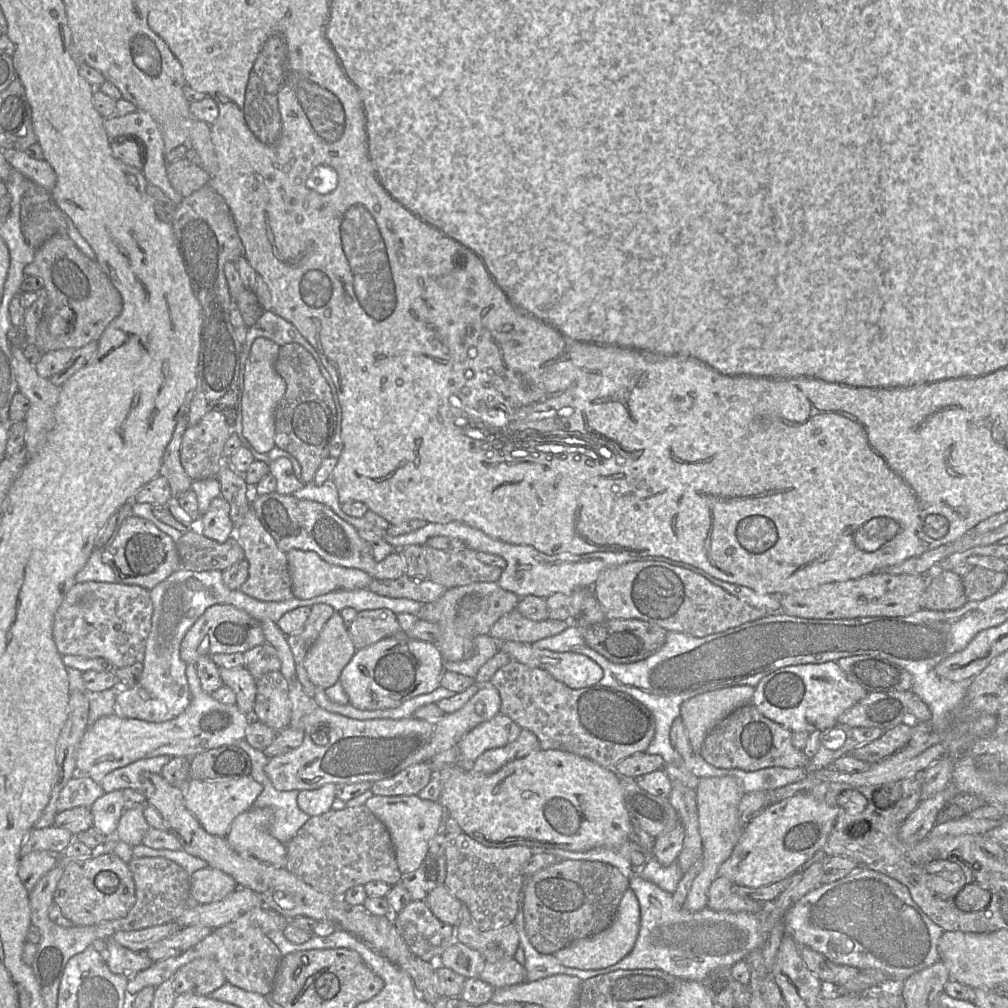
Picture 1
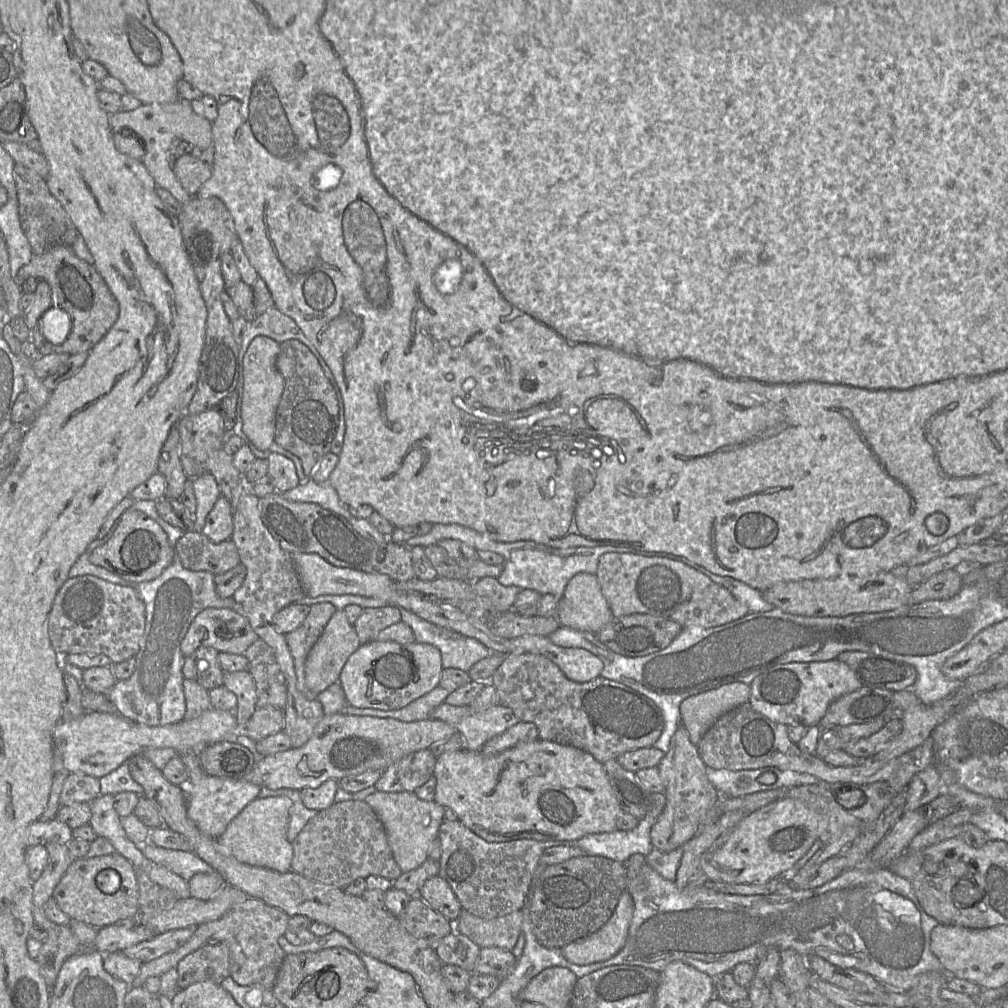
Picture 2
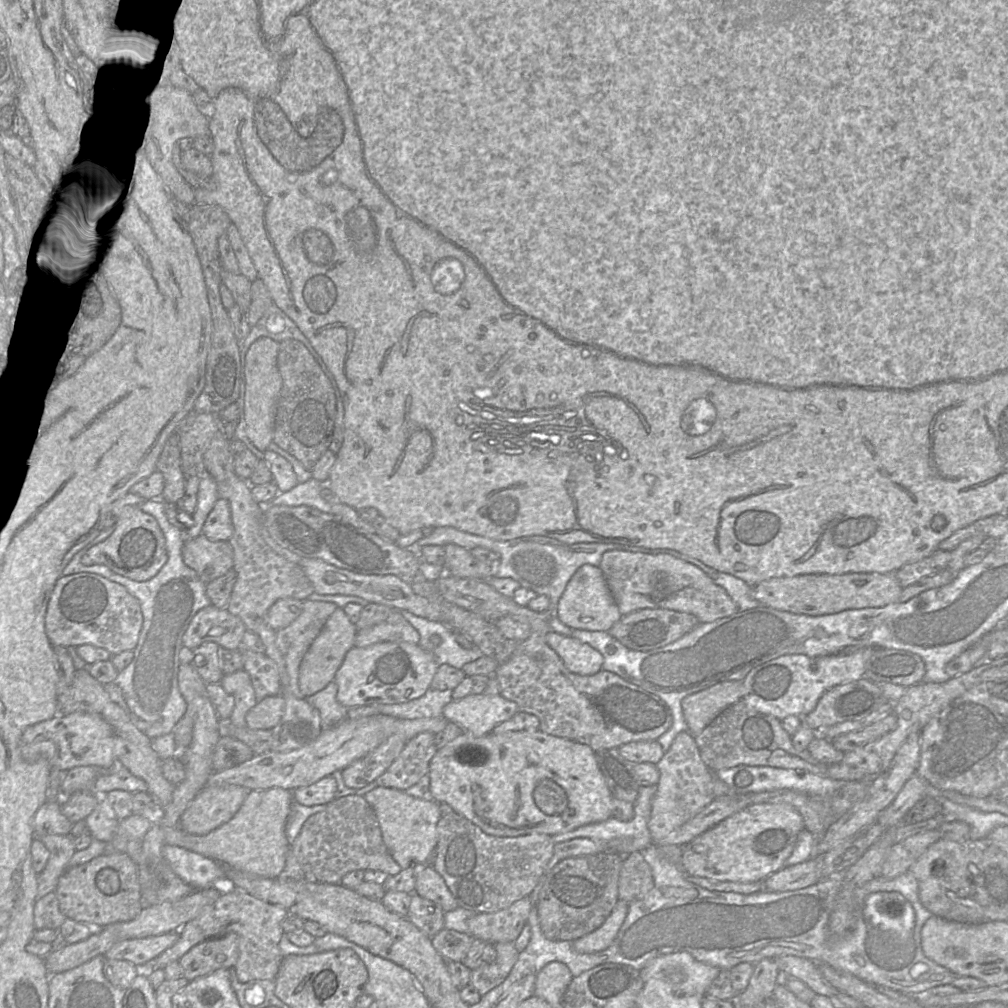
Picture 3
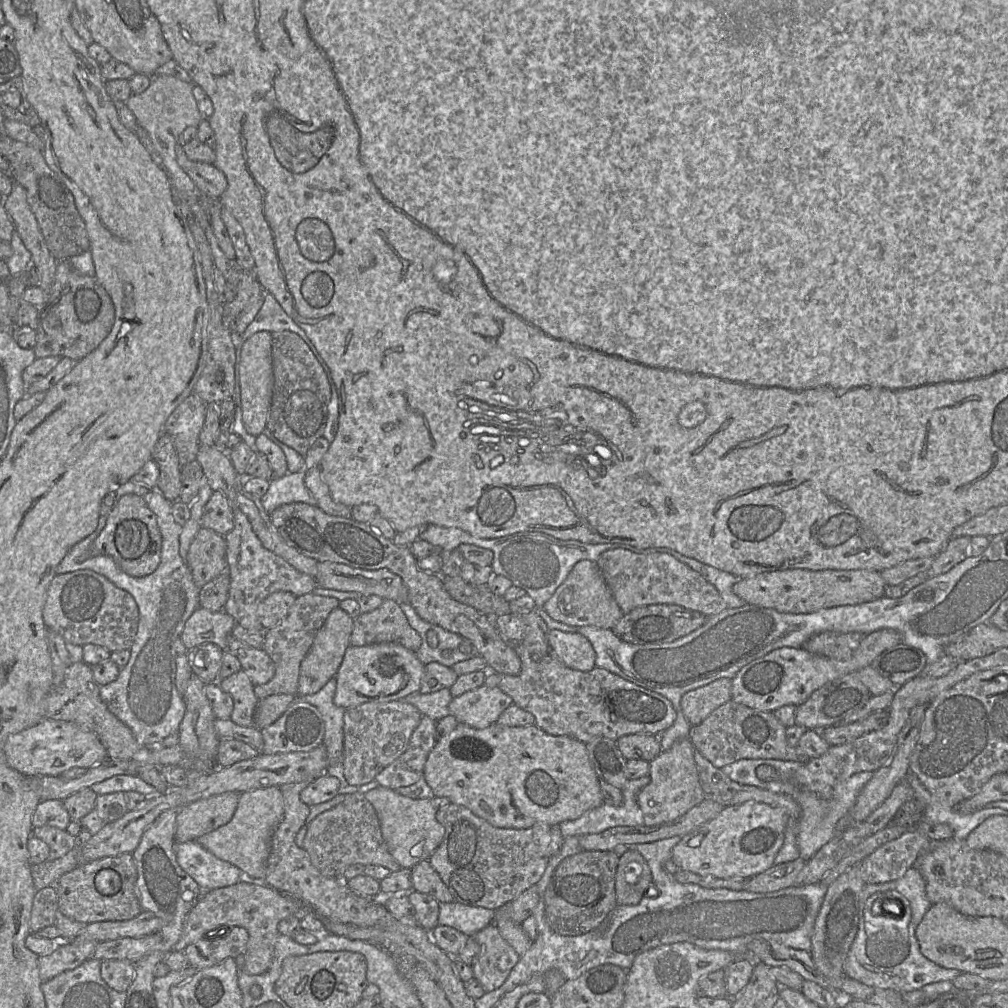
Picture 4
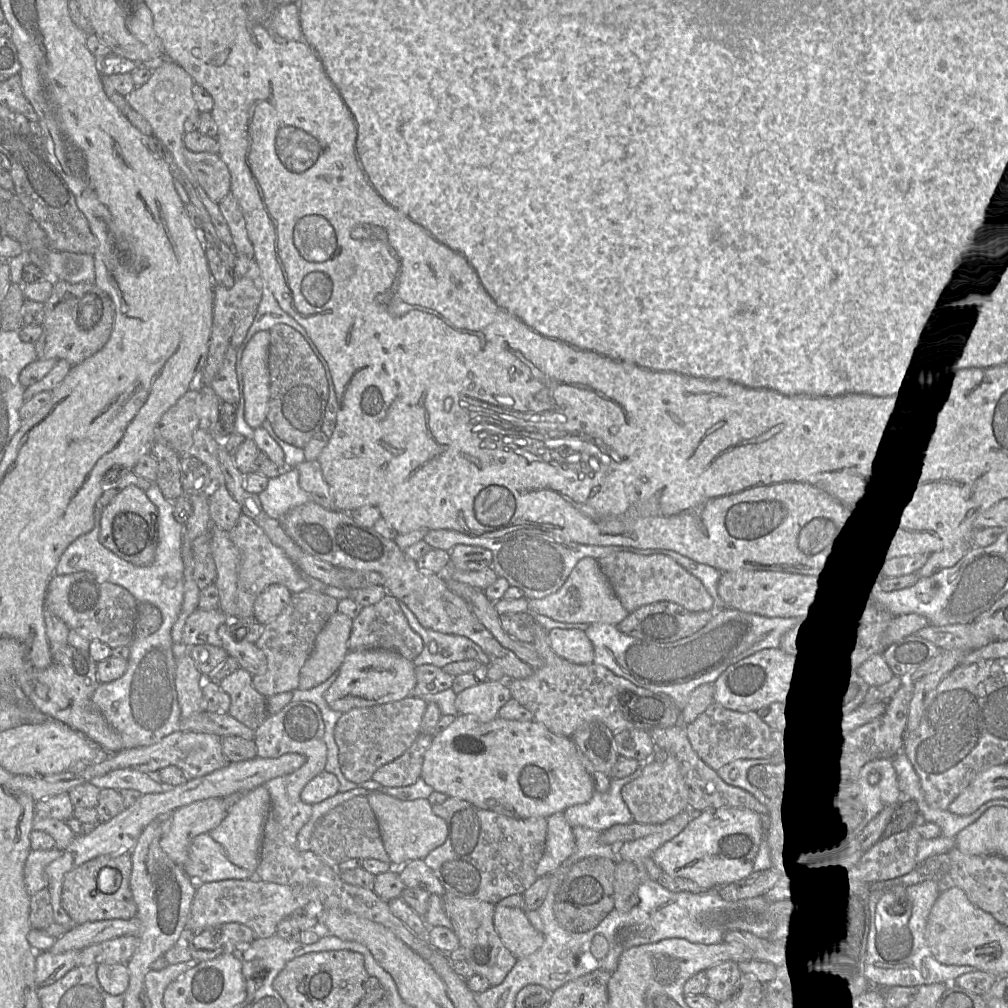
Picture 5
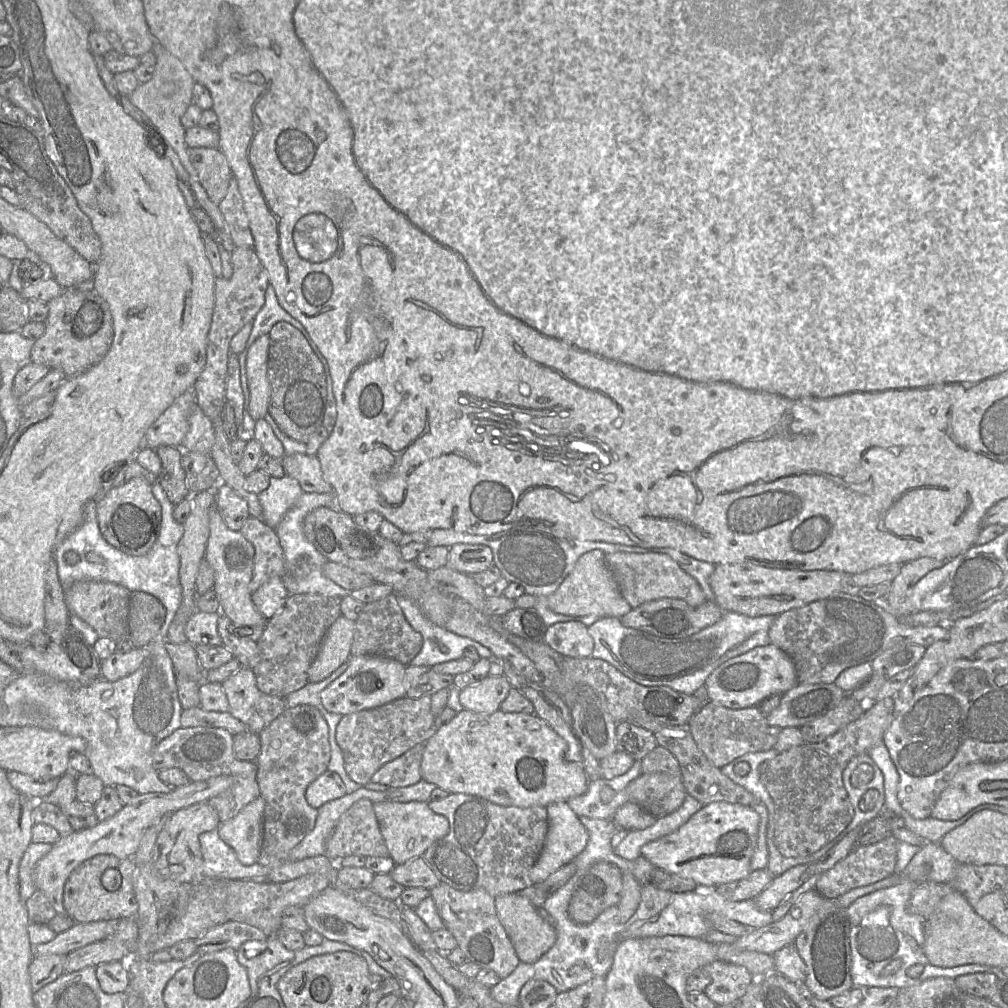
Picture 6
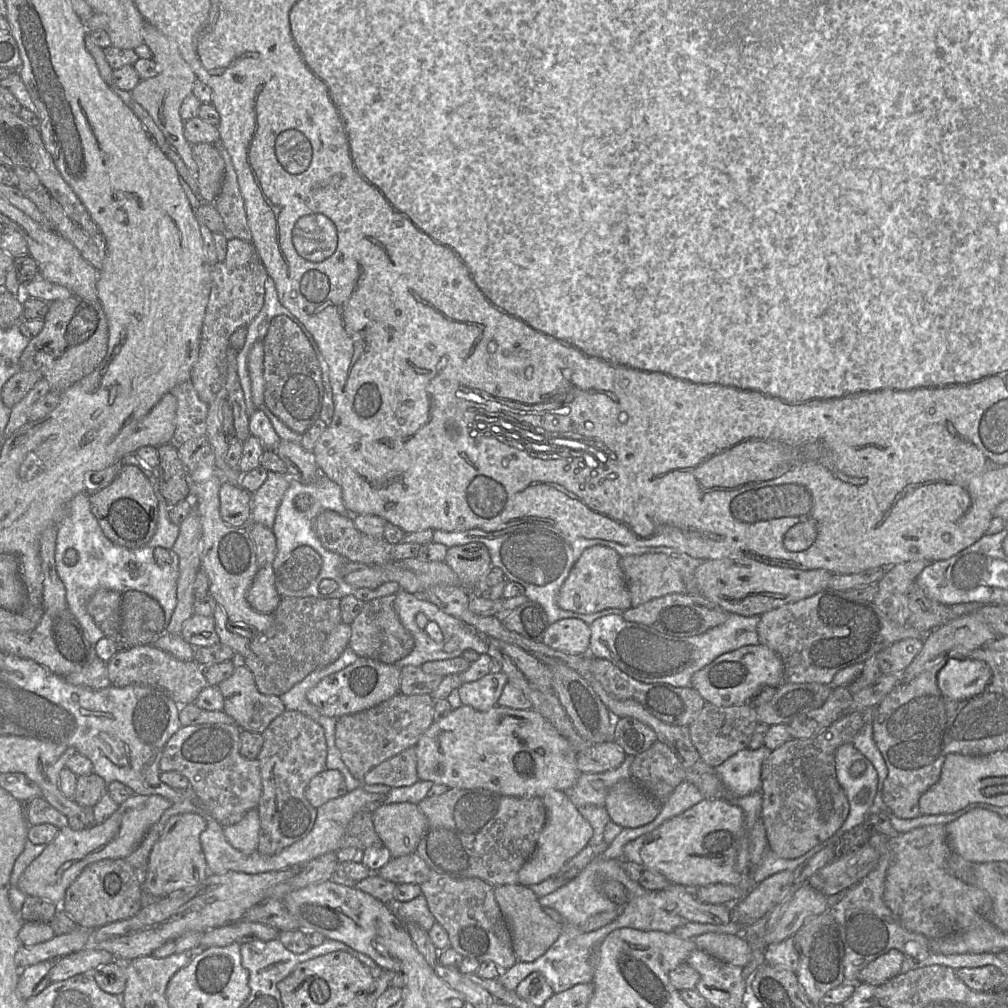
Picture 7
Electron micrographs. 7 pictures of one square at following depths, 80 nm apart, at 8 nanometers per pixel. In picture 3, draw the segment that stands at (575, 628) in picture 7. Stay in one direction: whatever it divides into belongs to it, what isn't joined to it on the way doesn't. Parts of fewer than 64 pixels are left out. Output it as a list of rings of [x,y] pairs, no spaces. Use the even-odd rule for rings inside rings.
[[[551,630],[545,636],[545,641],[559,655],[570,672],[593,675],[602,669],[602,654],[587,643]]]

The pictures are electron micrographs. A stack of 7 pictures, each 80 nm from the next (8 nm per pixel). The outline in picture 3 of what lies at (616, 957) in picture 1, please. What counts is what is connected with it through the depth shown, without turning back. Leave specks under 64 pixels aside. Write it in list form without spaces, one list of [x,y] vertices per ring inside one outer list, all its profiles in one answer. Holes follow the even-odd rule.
[[[618,900],[611,914],[599,928],[572,941],[574,950],[580,954],[591,954],[607,949],[625,921],[628,907],[629,903]]]

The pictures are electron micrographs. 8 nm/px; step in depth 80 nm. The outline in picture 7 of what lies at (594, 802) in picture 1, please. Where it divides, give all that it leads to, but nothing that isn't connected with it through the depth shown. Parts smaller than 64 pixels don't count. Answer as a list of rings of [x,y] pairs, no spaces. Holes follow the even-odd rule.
[[[497,704],[486,711],[479,711],[469,705],[461,705],[444,718],[434,721],[420,737],[415,749],[418,779],[449,788],[486,788],[508,796],[543,798],[549,790],[564,791],[576,785],[581,774],[577,753],[571,744],[533,708],[515,709]]]

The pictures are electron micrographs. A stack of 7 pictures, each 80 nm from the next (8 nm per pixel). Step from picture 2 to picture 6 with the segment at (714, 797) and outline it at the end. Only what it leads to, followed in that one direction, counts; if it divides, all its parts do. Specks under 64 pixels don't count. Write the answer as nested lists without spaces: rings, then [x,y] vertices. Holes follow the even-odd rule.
[[[666,772],[641,774],[624,789],[628,801],[660,818],[676,811],[689,794],[681,776]]]

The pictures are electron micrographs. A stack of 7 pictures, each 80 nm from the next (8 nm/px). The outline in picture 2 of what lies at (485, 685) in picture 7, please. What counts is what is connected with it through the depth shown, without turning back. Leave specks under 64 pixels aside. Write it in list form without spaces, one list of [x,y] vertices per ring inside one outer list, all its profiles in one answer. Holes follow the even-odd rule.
[[[442,703],[435,708],[431,719],[441,720],[464,736],[464,747],[470,751],[482,751],[485,743],[519,722],[513,711],[501,704],[474,713],[469,705],[453,706]]]

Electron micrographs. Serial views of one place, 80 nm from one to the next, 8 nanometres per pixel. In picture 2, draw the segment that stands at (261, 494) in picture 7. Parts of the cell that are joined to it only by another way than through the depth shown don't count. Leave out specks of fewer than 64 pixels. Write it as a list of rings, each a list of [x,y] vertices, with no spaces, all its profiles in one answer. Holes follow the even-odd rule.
[[[308,478],[297,487],[280,493],[291,502],[313,503],[343,516],[349,523],[353,516],[347,507],[340,501],[336,490],[329,483],[316,483]]]

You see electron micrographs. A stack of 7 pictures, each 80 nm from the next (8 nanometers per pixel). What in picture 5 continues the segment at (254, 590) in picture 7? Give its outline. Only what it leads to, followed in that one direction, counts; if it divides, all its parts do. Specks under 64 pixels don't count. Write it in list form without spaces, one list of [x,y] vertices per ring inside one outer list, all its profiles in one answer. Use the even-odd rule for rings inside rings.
[[[282,584],[266,587],[254,602],[254,619],[262,625],[275,619],[289,603],[291,594]]]

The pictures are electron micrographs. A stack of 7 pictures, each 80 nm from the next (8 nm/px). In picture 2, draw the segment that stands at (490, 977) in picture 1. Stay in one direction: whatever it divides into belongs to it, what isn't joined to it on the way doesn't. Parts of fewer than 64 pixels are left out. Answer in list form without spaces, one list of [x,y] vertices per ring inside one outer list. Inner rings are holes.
[[[498,947],[481,948],[474,972],[494,976],[503,981],[514,969],[517,958],[511,951]]]

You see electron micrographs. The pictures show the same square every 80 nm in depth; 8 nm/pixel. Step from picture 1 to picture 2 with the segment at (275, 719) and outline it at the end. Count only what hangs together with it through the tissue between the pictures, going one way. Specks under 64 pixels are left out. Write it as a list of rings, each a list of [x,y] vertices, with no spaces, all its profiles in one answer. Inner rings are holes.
[[[250,663],[247,669],[257,692],[257,708],[274,706],[285,711],[287,691],[279,666],[273,663]]]

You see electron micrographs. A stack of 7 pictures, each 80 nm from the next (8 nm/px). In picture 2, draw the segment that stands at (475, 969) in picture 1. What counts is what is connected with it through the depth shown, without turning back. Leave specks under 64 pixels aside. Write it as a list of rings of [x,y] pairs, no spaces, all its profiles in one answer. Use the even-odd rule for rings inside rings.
[[[454,931],[445,936],[435,951],[444,965],[456,965],[473,973],[481,948],[467,936]]]

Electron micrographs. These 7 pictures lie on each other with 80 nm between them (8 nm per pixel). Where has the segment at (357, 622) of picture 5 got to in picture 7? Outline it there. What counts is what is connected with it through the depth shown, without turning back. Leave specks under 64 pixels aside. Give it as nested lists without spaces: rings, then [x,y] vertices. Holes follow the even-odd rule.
[[[391,594],[364,602],[362,610],[350,623],[351,636],[348,646],[358,657],[394,664],[413,650],[414,638],[401,624],[393,608],[395,599],[396,595]]]

